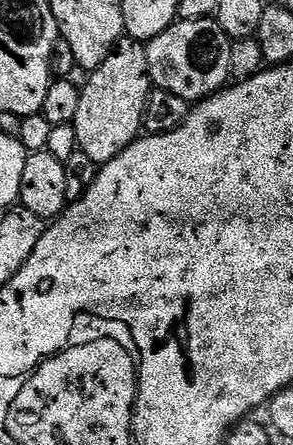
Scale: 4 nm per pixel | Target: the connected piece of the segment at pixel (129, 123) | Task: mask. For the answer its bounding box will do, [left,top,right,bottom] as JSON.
[73,38,152,166]

